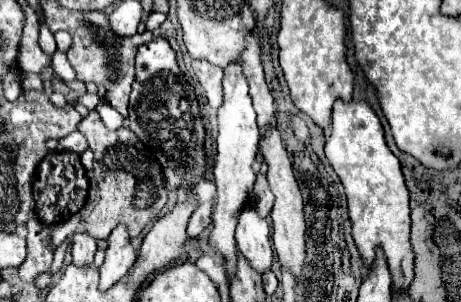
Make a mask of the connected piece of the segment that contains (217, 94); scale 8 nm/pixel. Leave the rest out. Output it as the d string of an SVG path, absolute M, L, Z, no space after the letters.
M192 60L192 70L204 88L208 104L218 110L222 104L222 70L214 64L208 64L206 60Z

